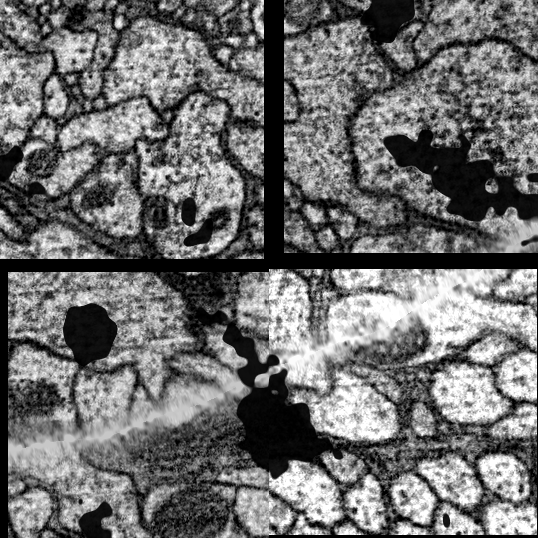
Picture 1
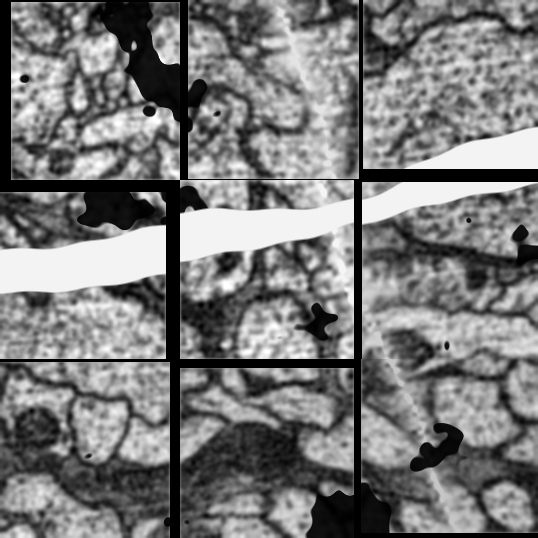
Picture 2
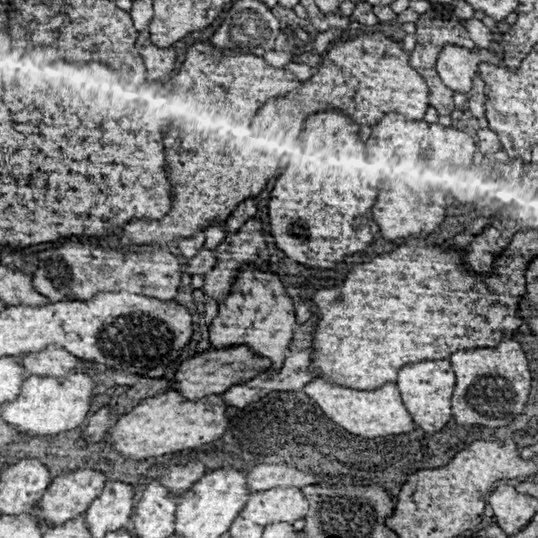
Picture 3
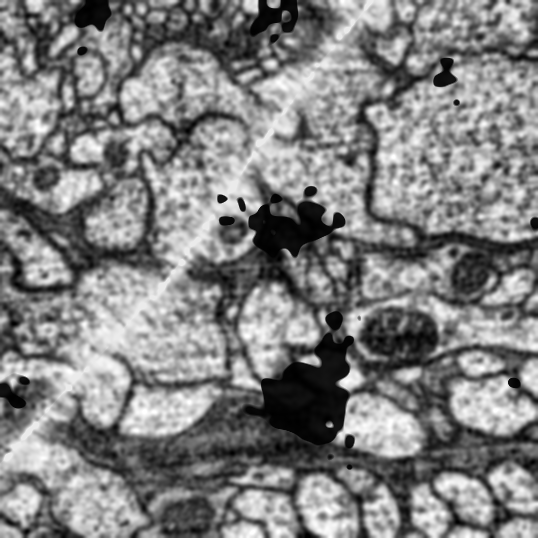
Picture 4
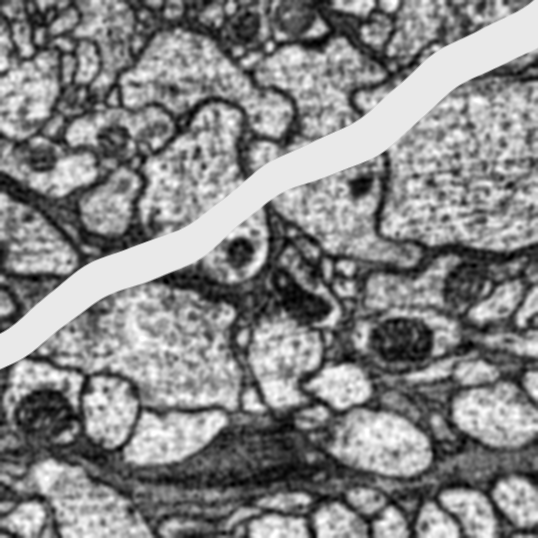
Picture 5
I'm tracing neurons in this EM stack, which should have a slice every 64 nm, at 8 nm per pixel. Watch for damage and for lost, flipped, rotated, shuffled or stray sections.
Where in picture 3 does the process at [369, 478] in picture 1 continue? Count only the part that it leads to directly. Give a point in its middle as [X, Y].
[154, 515]

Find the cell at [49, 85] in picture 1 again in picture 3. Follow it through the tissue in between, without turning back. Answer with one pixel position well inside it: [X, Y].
[476, 99]

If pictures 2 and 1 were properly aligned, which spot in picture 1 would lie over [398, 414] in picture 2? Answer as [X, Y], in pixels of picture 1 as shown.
[392, 391]

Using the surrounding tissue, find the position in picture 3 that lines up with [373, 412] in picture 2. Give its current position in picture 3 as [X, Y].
[162, 393]

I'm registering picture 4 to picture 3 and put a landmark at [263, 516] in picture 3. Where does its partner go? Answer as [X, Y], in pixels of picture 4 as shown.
[268, 514]

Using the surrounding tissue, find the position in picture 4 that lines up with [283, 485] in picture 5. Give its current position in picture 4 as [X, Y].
[276, 462]

